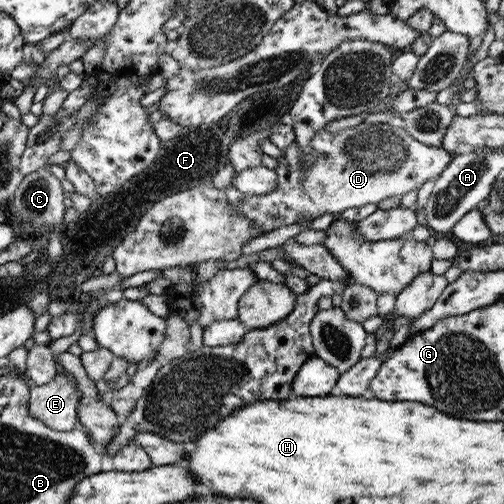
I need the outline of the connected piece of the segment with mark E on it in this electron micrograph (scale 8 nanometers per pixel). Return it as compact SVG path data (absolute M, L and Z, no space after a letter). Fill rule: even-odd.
M65 369L47 384L28 390L28 412L34 413L45 426L59 434L74 428L77 422L75 377Z

